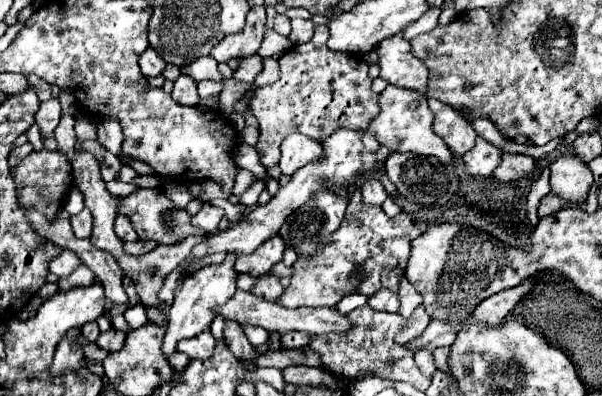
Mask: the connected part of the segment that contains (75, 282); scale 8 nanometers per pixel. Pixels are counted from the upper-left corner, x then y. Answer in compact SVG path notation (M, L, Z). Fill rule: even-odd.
M79 263L77 269L75 269L75 273L71 273L69 277L61 277L57 281L57 285L59 285L59 291L67 291L71 287L89 287L91 281L93 281L91 269L87 269L83 263Z

